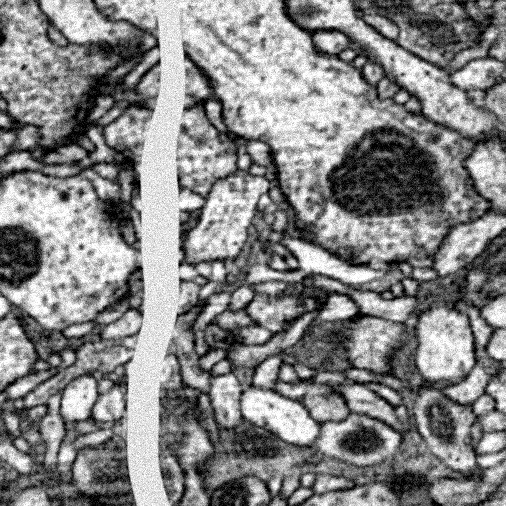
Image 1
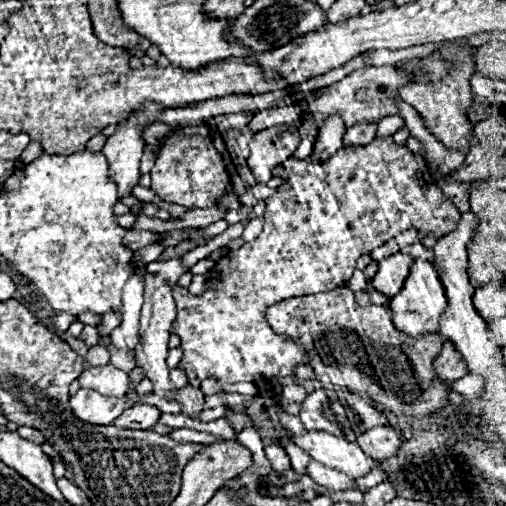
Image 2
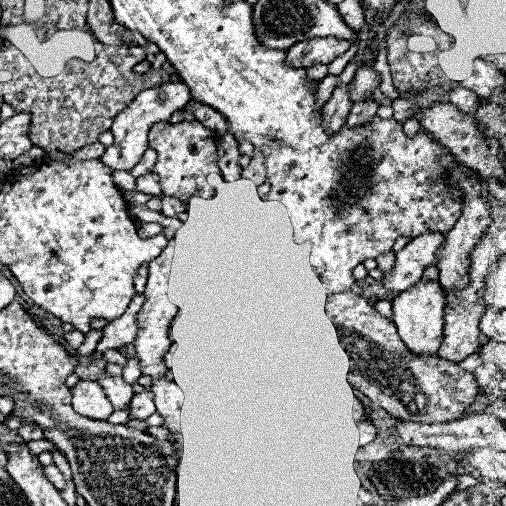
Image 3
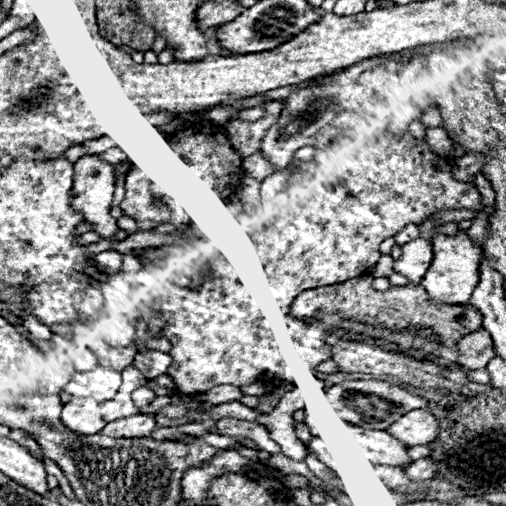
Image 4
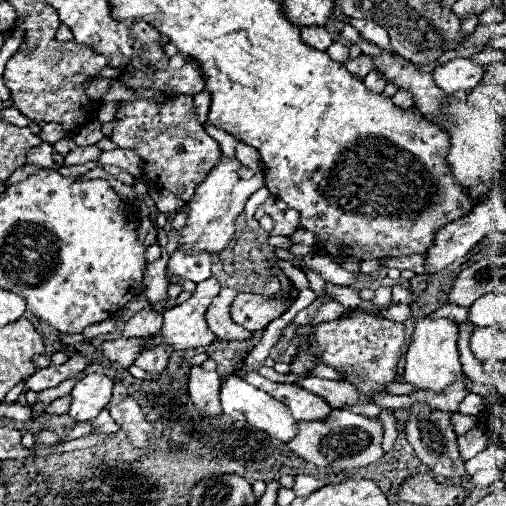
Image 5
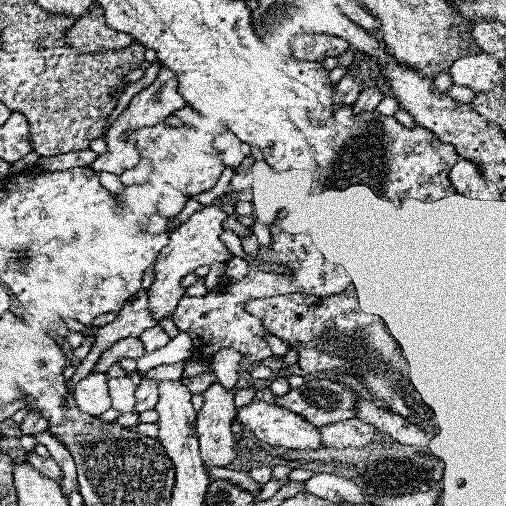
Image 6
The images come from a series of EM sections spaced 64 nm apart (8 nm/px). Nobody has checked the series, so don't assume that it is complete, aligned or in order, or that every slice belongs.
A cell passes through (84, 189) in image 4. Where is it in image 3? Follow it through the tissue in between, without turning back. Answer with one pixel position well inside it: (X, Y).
(131, 126)

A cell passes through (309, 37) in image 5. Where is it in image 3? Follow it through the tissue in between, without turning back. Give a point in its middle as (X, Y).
(309, 53)

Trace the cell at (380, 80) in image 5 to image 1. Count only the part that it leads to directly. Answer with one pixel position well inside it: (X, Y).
(387, 89)

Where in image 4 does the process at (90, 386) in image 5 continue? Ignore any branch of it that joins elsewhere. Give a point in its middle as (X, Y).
(82, 415)

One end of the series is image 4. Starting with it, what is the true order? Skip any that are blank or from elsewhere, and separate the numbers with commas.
4, 2, 3, 6, 1, 5

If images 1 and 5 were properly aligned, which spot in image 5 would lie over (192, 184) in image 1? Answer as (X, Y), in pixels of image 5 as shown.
(176, 185)

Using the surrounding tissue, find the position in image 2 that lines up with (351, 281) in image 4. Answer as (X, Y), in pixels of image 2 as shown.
(332, 293)

